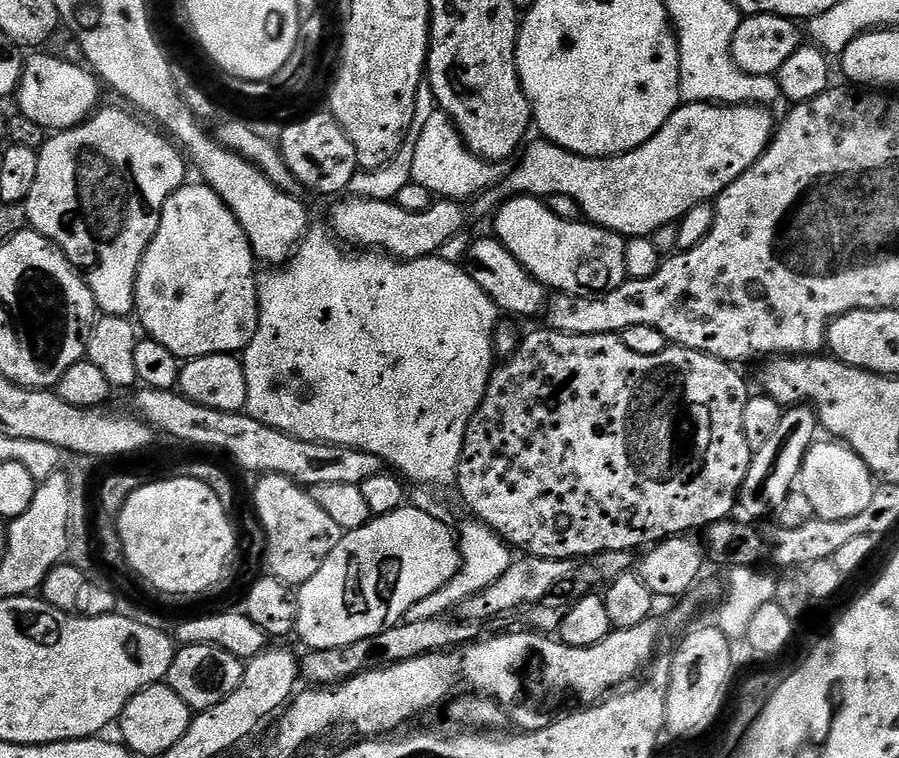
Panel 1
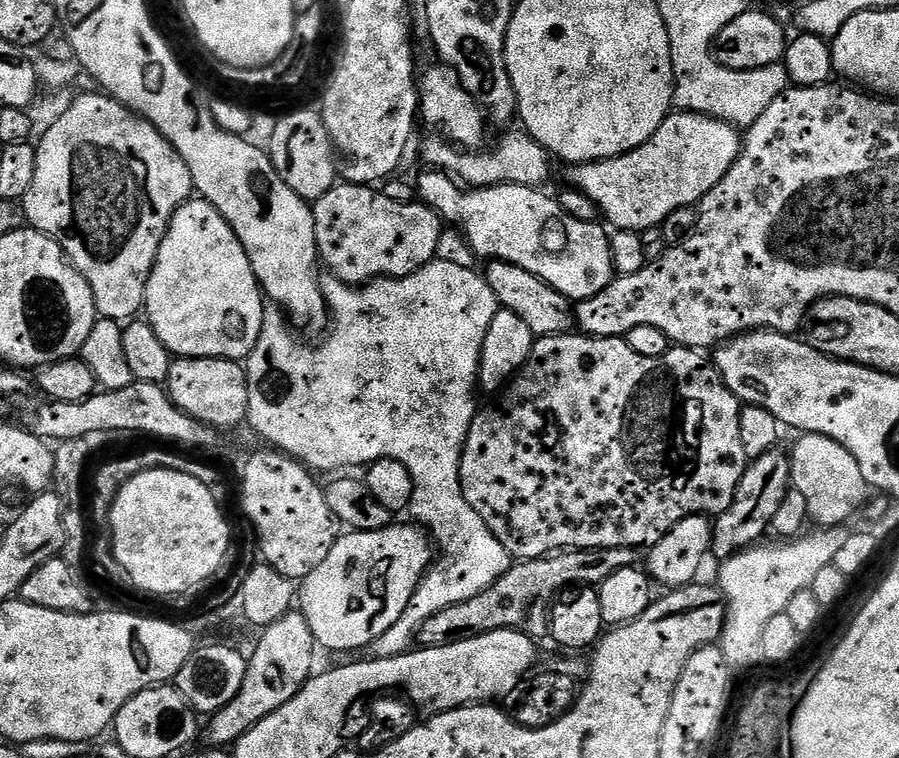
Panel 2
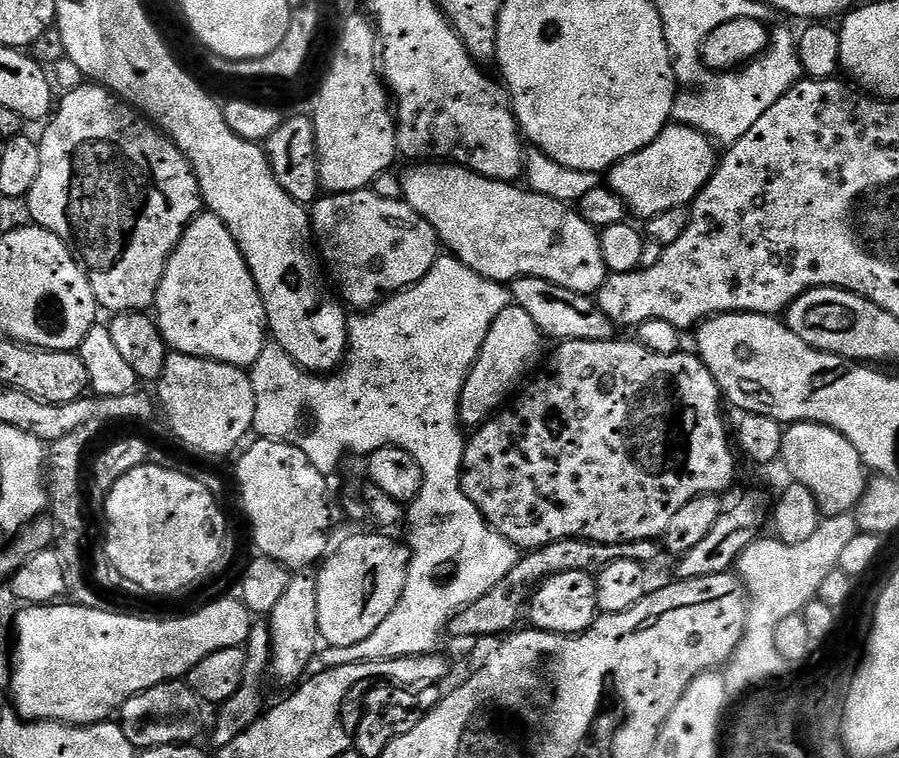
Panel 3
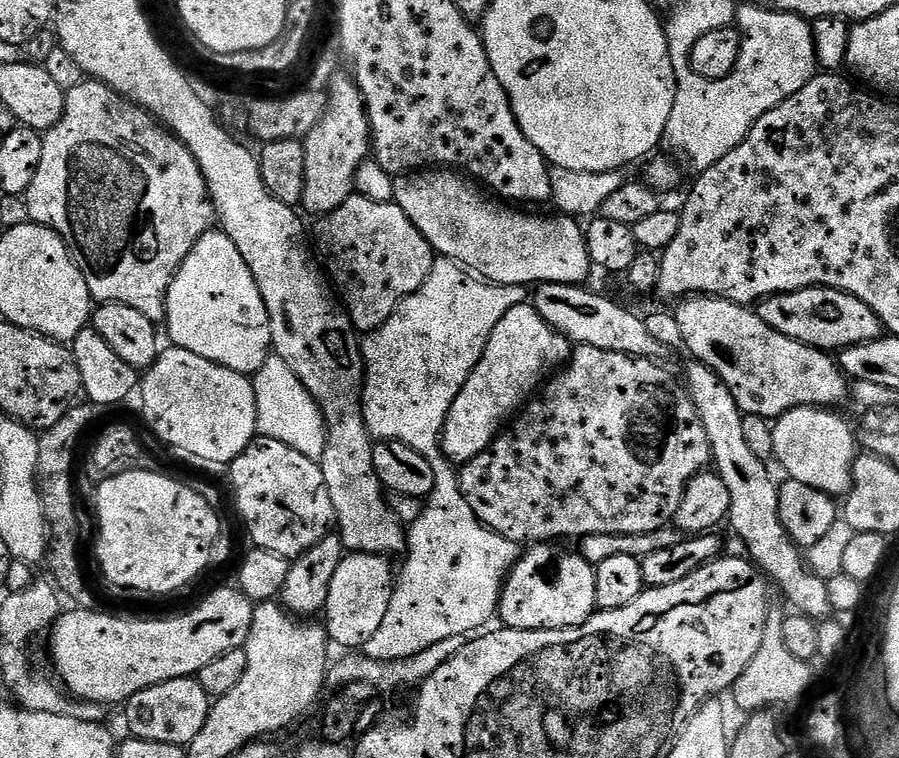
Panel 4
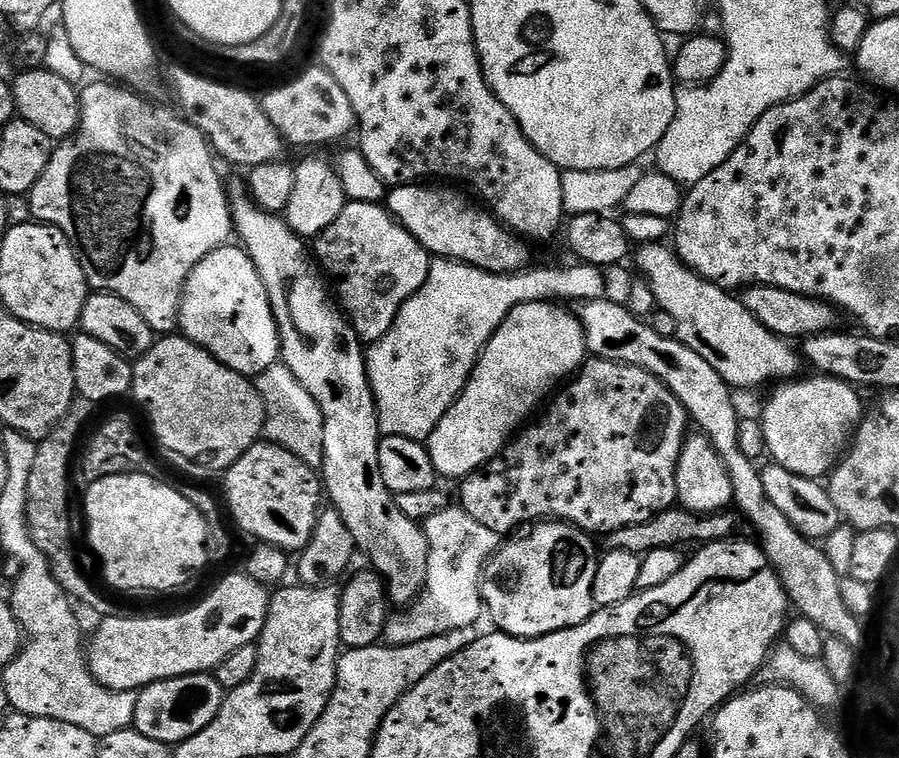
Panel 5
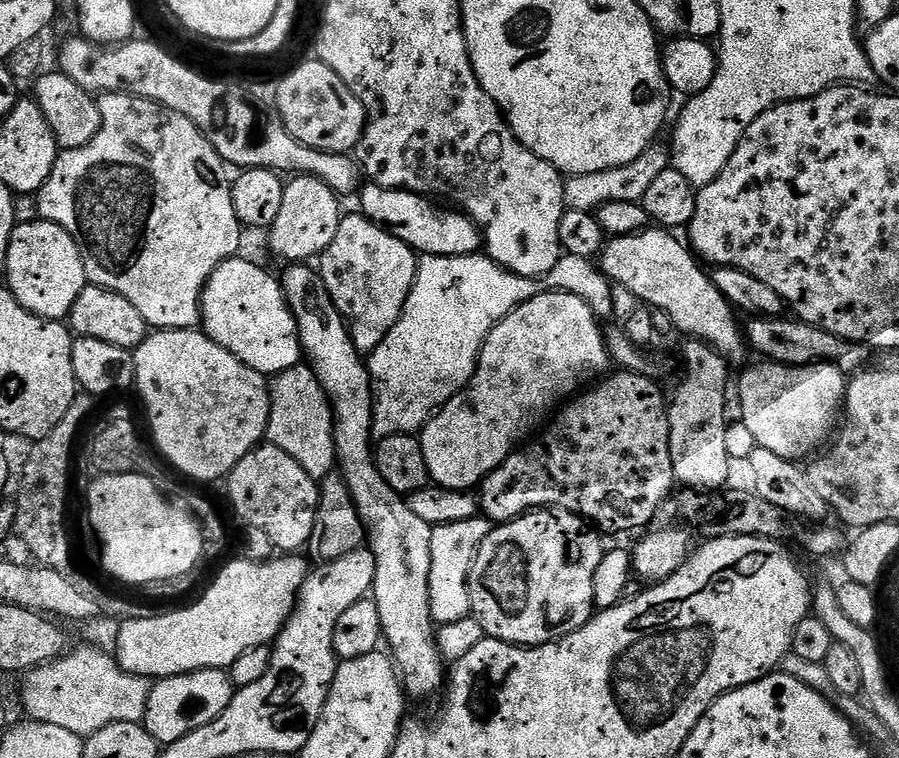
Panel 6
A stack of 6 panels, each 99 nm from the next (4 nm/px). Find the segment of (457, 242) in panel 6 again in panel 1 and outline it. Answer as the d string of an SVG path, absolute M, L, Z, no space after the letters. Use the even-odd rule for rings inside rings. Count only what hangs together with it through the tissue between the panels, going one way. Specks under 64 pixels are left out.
M514 196L504 201L494 213L496 220L495 239L500 241L514 258L537 282L553 293L565 292L571 296L607 294L622 286L626 279L626 258L624 257L625 237L619 236L597 224L575 220L566 222L548 209L543 199L534 196Z

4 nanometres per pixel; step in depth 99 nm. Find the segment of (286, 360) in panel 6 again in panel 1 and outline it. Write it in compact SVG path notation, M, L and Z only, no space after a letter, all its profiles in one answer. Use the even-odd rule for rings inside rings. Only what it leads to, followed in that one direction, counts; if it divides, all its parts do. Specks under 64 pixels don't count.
M203 182L185 183L184 187L179 188L175 194L166 202L166 206L162 210L162 218L158 222L158 230L154 234L154 238L150 242L150 246L146 250L146 254L140 263L140 269L136 275L136 306L135 315L140 315L138 324L141 329L144 328L149 337L157 340L162 346L166 346L166 350L173 352L181 361L187 362L196 360L200 356L213 356L214 354L240 354L248 347L248 343L254 338L254 334L258 330L258 318L260 317L260 299L256 293L258 283L258 261L252 254L252 247L246 238L246 234L242 230L242 226L238 222L238 218L234 218L234 214L222 202L222 198L218 198L218 194L207 184Z

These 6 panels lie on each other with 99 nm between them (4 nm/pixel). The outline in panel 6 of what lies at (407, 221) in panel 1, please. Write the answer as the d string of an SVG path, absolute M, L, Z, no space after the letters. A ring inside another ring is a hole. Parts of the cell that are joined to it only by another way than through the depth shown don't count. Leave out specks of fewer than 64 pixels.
M362 214L355 215L345 215L341 219L338 234L334 234L334 242L330 242L330 246L326 246L326 250L318 258L318 271L320 281L326 286L334 306L348 326L354 346L361 354L370 354L380 345L382 338L390 334L394 322L398 322L406 306L406 298L414 286L418 253L415 248L394 238L394 234L378 227L372 220L367 220Z

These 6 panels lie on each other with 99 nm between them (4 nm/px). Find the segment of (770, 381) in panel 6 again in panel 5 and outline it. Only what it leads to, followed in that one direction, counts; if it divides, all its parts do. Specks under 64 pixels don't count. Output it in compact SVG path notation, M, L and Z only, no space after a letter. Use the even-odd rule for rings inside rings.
M813 375L813 380L796 378L791 382L784 382L780 388L768 400L764 408L762 423L764 425L764 442L767 455L775 463L780 464L786 470L794 474L802 474L811 480L820 480L827 477L832 469L836 467L849 443L850 437L855 433L861 419L860 396L851 384L844 380L838 380L830 376Z

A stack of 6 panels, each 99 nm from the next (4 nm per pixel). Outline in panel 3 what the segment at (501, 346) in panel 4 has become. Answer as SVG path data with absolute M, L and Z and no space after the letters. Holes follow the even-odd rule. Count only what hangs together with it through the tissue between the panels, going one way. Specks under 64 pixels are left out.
M514 302L509 304L506 310L502 310L502 314L498 314L498 318L494 318L494 326L490 326L490 334L486 334L486 342L482 342L482 350L462 386L460 422L465 429L479 428L525 383L526 377L537 367L538 361L541 359L540 340L542 341L542 333L538 326L534 326L534 318L530 318L530 314L526 314L526 310L522 310Z

